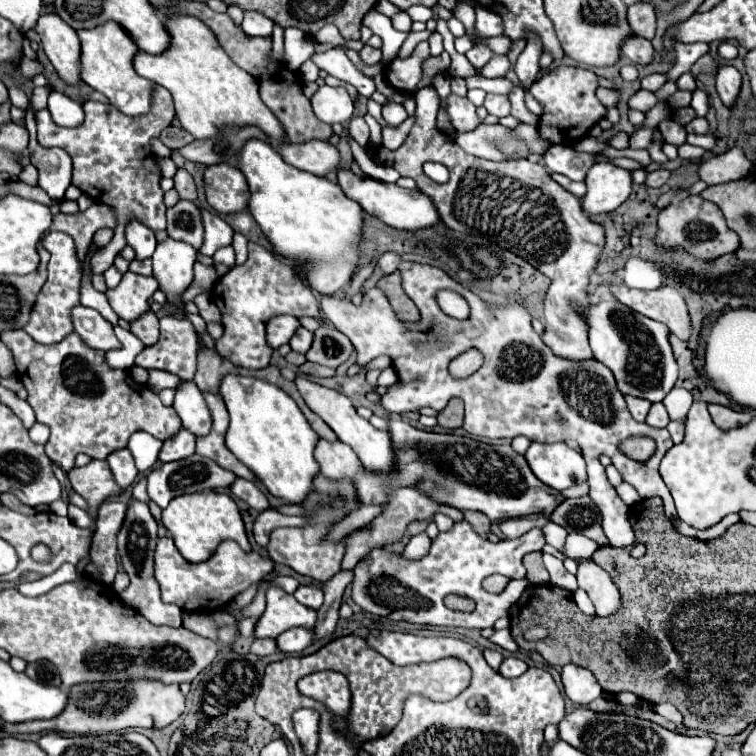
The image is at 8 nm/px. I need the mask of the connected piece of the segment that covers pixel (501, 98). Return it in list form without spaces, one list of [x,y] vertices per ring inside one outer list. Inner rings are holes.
[[[487,94],[483,106],[485,106],[487,112],[493,114],[493,116],[502,118],[510,115],[511,104],[505,94]]]

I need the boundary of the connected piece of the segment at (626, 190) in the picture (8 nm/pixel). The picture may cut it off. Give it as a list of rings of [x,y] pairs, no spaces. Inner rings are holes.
[[[597,162],[585,178],[587,192],[581,198],[583,210],[589,216],[613,212],[631,194],[631,172],[613,166],[611,162]]]

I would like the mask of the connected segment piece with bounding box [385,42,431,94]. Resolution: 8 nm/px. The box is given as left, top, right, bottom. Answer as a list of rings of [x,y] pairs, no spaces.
[[[419,42],[409,58],[389,62],[385,68],[385,76],[387,76],[387,82],[391,84],[391,88],[405,92],[405,94],[417,92],[417,86],[423,80],[423,62],[429,56],[431,56],[429,44]]]

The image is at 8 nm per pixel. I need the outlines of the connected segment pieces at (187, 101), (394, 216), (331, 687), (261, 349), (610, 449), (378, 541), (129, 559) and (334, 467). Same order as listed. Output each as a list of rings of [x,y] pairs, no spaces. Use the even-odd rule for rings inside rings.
[[[173,16],[165,20],[165,28],[171,34],[169,50],[159,56],[137,52],[133,64],[139,76],[171,92],[175,114],[195,140],[217,140],[219,130],[225,130],[225,126],[257,126],[273,142],[285,142],[285,128],[263,104],[257,80],[231,62],[209,26],[193,16]]]
[[[339,170],[339,186],[343,188],[343,192],[353,198],[355,202],[361,204],[361,208],[371,214],[381,218],[385,224],[399,228],[399,230],[423,230],[429,226],[437,226],[441,222],[437,208],[433,206],[433,200],[423,194],[421,190],[405,190],[397,184],[385,184],[373,178],[359,178],[357,174],[353,174],[351,170]]]
[[[326,670],[304,676],[297,686],[305,696],[322,702],[333,716],[333,728],[349,738],[351,690],[347,678],[339,672]]]
[[[253,244],[249,258],[241,266],[233,266],[227,274],[221,276],[215,290],[211,290],[213,302],[223,312],[225,334],[217,340],[217,352],[223,358],[229,358],[233,364],[249,370],[259,370],[269,366],[271,348],[265,342],[265,326],[269,318],[279,314],[291,316],[315,316],[319,318],[319,302],[313,296],[313,290],[303,282],[299,270],[291,264],[283,264],[271,250],[265,250],[259,244]]]
[[[403,262],[399,270],[405,294],[411,296],[415,304],[423,304],[423,328],[447,328],[447,342],[377,342],[377,330],[405,330],[405,326],[401,326],[401,318],[391,308],[389,298],[383,298],[383,290],[379,288],[367,290],[361,306],[353,306],[351,302],[345,302],[337,296],[323,296],[321,300],[323,316],[333,322],[335,328],[341,330],[355,347],[357,364],[371,362],[377,356],[391,358],[399,382],[389,386],[387,392],[381,396],[381,406],[389,413],[417,411],[425,406],[433,410],[443,410],[453,396],[459,396],[465,402],[467,410],[462,427],[474,440],[482,441],[483,438],[474,436],[490,439],[527,436],[533,442],[559,442],[567,438],[577,440],[587,462],[591,488],[589,496],[599,506],[603,516],[603,532],[609,544],[615,548],[625,548],[633,544],[629,506],[609,484],[605,468],[601,466],[601,462],[597,462],[599,454],[607,454],[615,468],[621,472],[623,480],[633,484],[641,496],[661,496],[665,502],[667,516],[677,526],[677,530],[689,538],[719,538],[729,526],[739,522],[737,514],[729,514],[721,522],[717,522],[717,526],[711,526],[709,530],[697,530],[677,518],[669,488],[659,476],[659,462],[673,446],[671,436],[667,428],[657,430],[647,426],[645,422],[633,420],[627,410],[625,396],[619,392],[613,372],[605,364],[597,360],[571,362],[557,358],[533,330],[531,316],[523,306],[507,306],[503,308],[503,316],[493,316],[493,312],[483,304],[479,296],[463,288],[459,282],[455,282],[451,276],[447,276],[435,266]],[[439,290],[453,290],[461,294],[469,302],[469,318],[449,318],[437,306],[435,294]],[[471,346],[483,352],[483,366],[467,378],[453,378],[447,370],[449,360],[453,360],[457,354],[465,352]],[[631,436],[649,436],[655,440],[655,454],[647,462],[637,462],[621,452],[619,444]]]
[[[397,488],[397,490],[391,490],[389,492],[389,500],[387,504],[383,504],[383,512],[371,520],[371,526],[363,526],[363,528],[357,528],[353,534],[349,534],[345,538],[345,556],[343,556],[343,566],[341,568],[347,568],[347,570],[353,570],[355,564],[373,548],[373,546],[387,546],[391,542],[397,542],[403,538],[403,532],[407,528],[409,522],[413,520],[431,520],[433,518],[433,512],[443,512],[447,514],[451,520],[459,520],[463,518],[463,514],[457,510],[457,508],[451,508],[451,506],[445,506],[441,508],[441,502],[433,502],[431,496],[425,496],[413,488]]]
[[[131,500],[127,514],[125,514],[125,522],[117,534],[117,546],[119,546],[119,556],[121,556],[121,564],[123,570],[129,574],[131,584],[119,592],[119,598],[125,602],[125,606],[137,610],[139,614],[143,614],[149,622],[153,624],[167,624],[171,628],[179,628],[181,626],[181,610],[179,606],[173,604],[163,604],[159,598],[159,586],[155,582],[153,576],[153,552],[155,552],[155,544],[157,544],[157,522],[149,512],[149,506],[145,502],[139,500]]]
[[[319,440],[315,460],[321,466],[321,474],[325,474],[329,480],[355,480],[357,474],[365,472],[357,454],[353,454],[353,450],[343,442],[331,444],[327,440]]]

